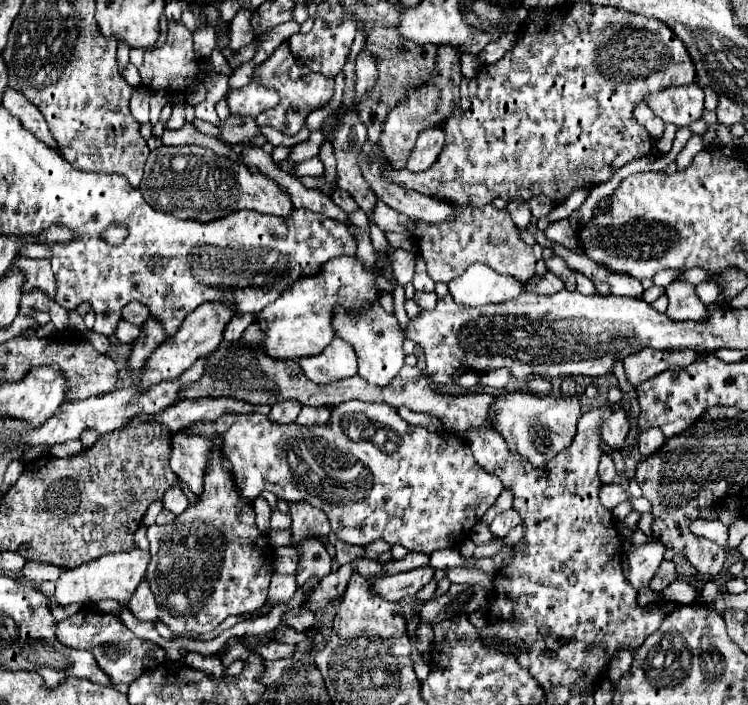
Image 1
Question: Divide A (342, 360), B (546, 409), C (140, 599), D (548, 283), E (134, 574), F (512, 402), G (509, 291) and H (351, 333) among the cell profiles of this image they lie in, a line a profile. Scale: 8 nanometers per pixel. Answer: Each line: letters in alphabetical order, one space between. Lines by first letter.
A
B F
C
D
E
G
H

